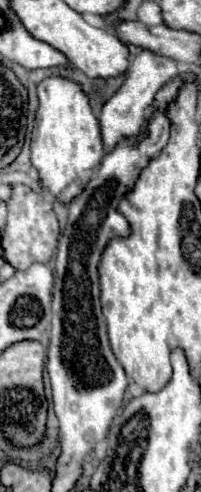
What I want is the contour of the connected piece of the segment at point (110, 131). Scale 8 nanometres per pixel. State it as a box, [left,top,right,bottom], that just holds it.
[100,50,178,152]

